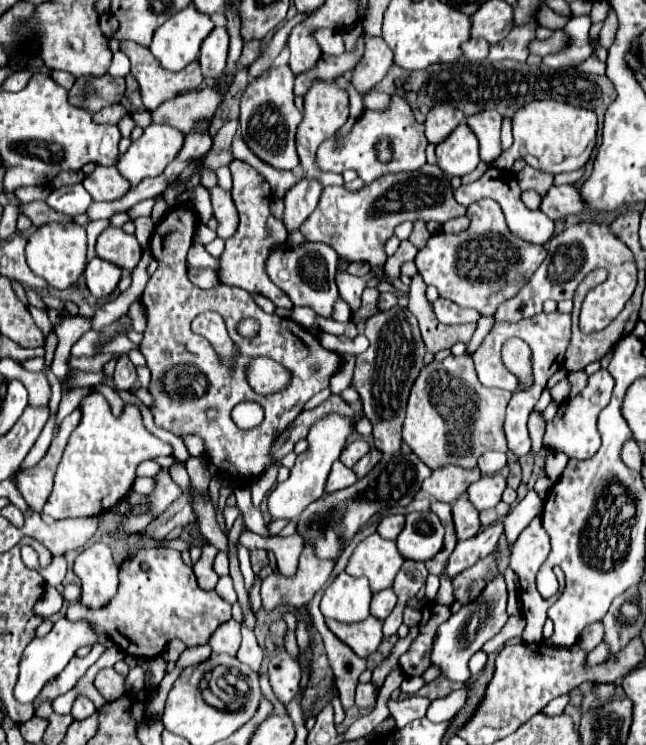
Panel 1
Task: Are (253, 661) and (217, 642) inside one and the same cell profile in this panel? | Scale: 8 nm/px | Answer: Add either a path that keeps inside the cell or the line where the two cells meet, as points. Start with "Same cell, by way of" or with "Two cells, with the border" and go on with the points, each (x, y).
Two cells, with the border (236, 657), (242, 642), (242, 624)

